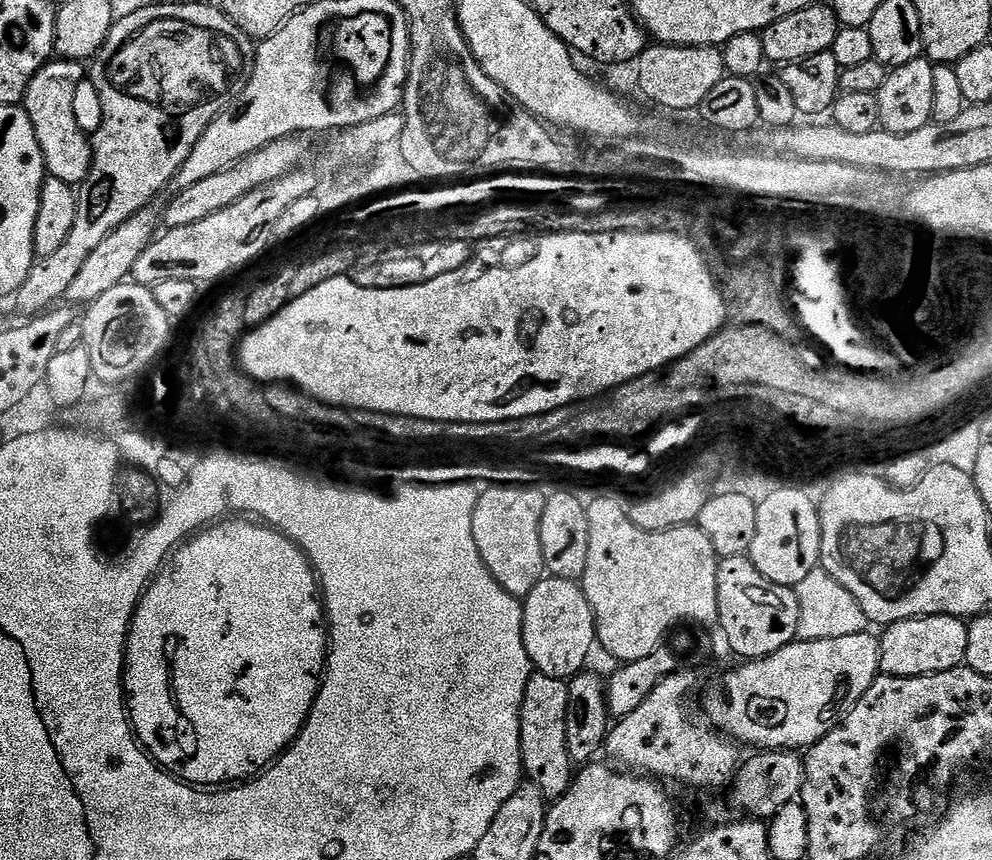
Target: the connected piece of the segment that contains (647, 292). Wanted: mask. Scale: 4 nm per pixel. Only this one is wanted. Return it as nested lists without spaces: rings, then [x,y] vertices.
[[[545,231],[543,234],[499,236],[483,241],[466,266],[418,286],[364,288],[347,275],[330,278],[320,286],[307,290],[301,297],[290,299],[280,312],[260,327],[245,331],[238,345],[238,363],[245,376],[256,382],[261,380],[261,385],[287,382],[293,388],[334,407],[413,416],[447,424],[493,424],[576,406],[579,400],[588,402],[611,393],[631,380],[651,377],[656,374],[652,372],[659,368],[665,369],[683,356],[689,356],[725,327],[728,308],[724,300],[725,293],[708,269],[704,255],[697,248],[697,241],[679,232]]]

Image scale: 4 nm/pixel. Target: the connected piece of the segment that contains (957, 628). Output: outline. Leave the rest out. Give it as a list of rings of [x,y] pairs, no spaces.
[[[919,616],[894,622],[883,629],[880,670],[886,676],[933,676],[964,664],[968,624],[958,616]]]

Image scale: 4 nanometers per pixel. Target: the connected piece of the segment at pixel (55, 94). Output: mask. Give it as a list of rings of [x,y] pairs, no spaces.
[[[53,58],[42,66],[30,82],[22,101],[30,122],[34,122],[34,134],[42,146],[44,167],[48,176],[62,182],[79,186],[88,177],[92,169],[92,142],[89,133],[80,129],[80,120],[76,117],[76,87],[86,72],[81,61]]]

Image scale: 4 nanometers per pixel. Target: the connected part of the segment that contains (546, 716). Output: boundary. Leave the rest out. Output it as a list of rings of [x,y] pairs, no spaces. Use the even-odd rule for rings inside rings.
[[[536,672],[526,682],[526,694],[520,707],[522,772],[548,802],[563,798],[574,779],[574,763],[566,744],[567,700],[565,681]]]

